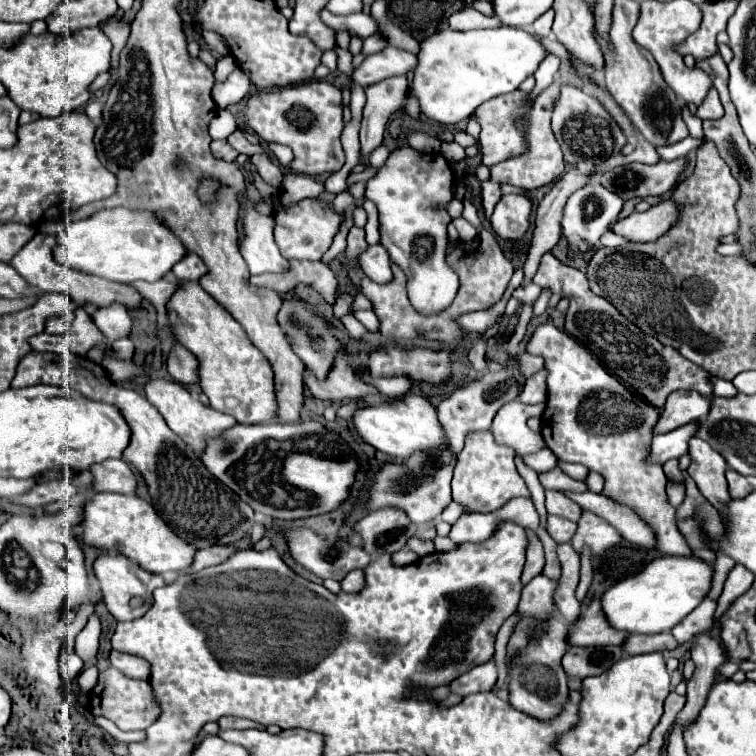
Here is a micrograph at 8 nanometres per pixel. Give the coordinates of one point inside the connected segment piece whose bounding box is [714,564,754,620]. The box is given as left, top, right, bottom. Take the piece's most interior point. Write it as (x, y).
(739, 580)

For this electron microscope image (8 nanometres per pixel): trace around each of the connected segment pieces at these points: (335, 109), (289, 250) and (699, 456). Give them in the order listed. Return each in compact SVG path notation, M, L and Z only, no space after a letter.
M308 82L302 86L292 86L292 88L278 88L272 92L258 92L248 100L248 110L246 110L248 126L266 142L280 142L292 148L294 160L288 164L290 170L298 174L324 174L324 172L336 172L344 164L344 150L340 144L340 134L342 134L342 94L336 86L328 82Z
M302 200L276 216L276 226L274 226L276 244L284 258L320 260L320 256L330 248L342 222L344 222L344 216L336 214L332 208L328 208L320 200Z
M696 438L690 440L688 454L692 460L688 466L688 474L698 484L698 490L704 494L704 498L710 504L722 508L722 504L730 500L728 484L724 478L726 472L724 458L718 452L712 452L712 448L704 444L704 440L696 440Z

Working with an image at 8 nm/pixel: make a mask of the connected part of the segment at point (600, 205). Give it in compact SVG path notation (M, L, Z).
M586 184L586 186L582 186L564 204L562 238L566 238L566 240L578 238L578 240L596 244L600 240L600 236L608 230L608 226L618 218L618 212L622 210L622 204L624 204L624 200L620 196L614 196L614 192L608 192L600 184Z

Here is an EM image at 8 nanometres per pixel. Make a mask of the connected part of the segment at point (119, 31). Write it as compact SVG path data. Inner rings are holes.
M110 22L110 24L104 24L102 26L104 32L108 32L110 40L114 42L114 50L112 50L112 66L110 66L110 72L112 72L112 80L114 80L114 70L116 70L116 60L120 56L120 50L124 48L126 40L128 40L128 32L130 32L130 26L128 24L122 24L122 22Z

